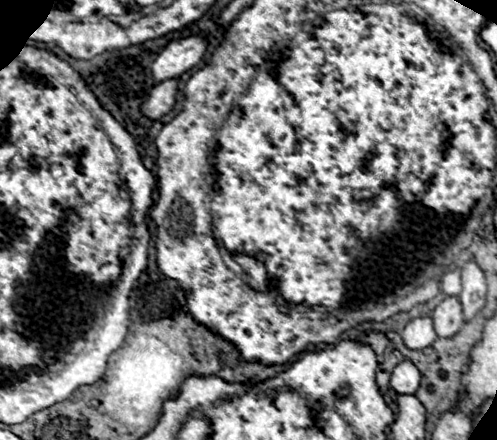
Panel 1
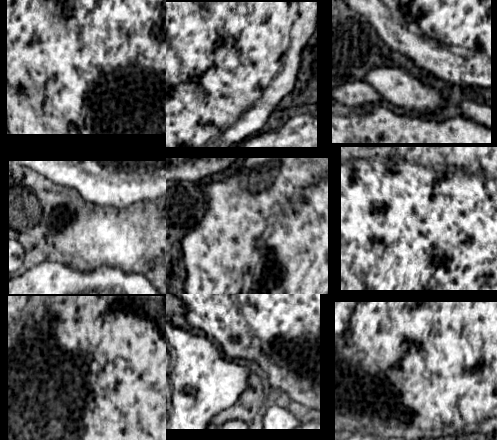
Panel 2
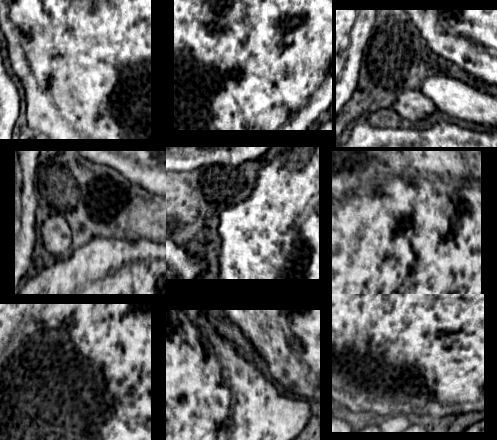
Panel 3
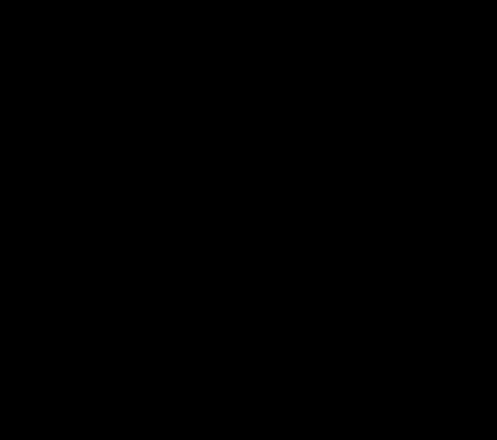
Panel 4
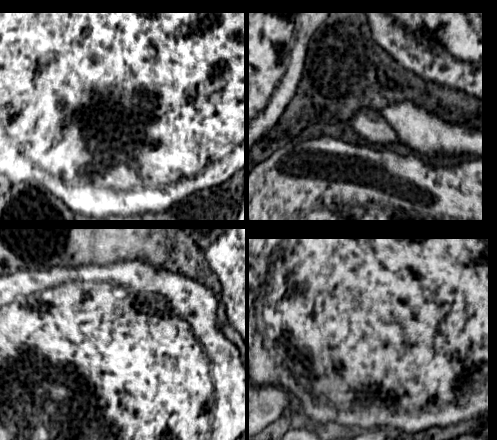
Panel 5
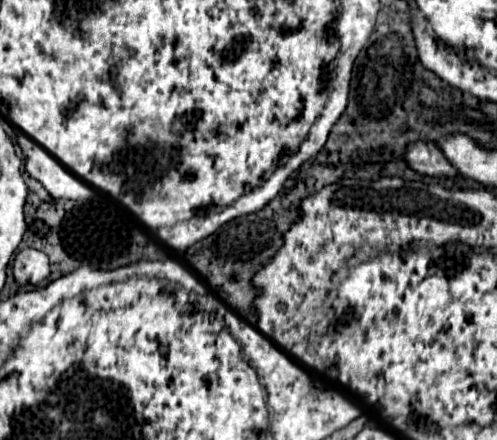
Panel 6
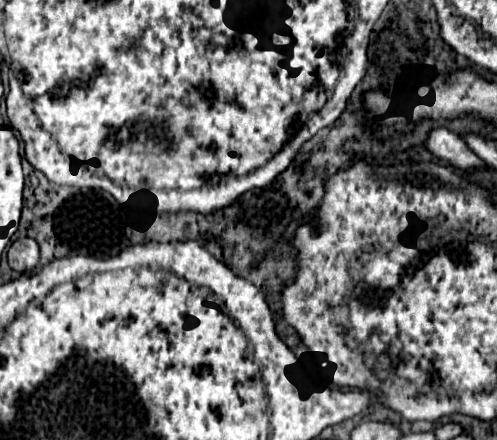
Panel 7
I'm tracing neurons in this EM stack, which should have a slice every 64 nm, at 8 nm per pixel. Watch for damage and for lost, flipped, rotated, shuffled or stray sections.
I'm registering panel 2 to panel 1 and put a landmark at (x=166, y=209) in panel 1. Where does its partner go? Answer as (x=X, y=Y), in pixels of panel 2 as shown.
(x=253, y=164)

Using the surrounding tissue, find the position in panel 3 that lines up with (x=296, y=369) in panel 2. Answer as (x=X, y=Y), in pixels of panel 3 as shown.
(x=341, y=379)

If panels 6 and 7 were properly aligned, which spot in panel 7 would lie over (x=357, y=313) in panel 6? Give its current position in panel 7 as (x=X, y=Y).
(x=368, y=288)

